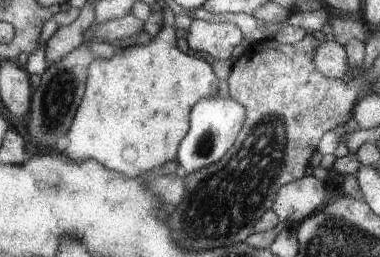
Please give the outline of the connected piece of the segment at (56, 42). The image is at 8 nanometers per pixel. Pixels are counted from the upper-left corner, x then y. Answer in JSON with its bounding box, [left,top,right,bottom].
[45,24,87,66]

